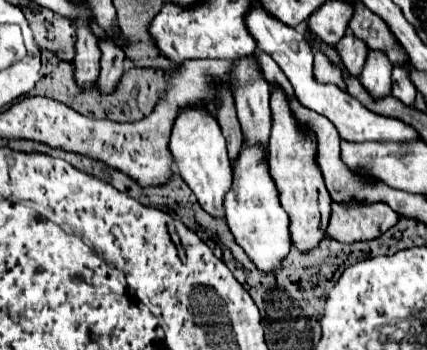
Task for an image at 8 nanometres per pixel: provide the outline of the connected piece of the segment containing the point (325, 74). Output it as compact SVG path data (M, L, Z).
M316 51L314 55L314 75L320 83L334 83L346 89L346 83L342 81L342 67L338 67L336 63L330 63L330 59L322 55L322 51Z

